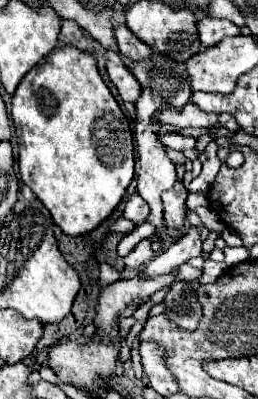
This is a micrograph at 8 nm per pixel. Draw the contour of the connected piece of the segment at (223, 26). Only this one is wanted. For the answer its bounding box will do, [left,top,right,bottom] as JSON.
[197,16,241,48]

